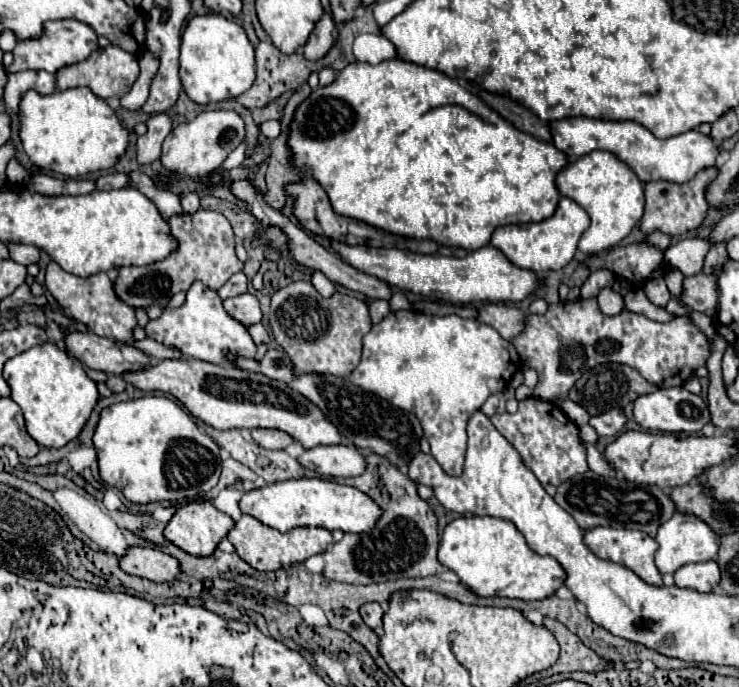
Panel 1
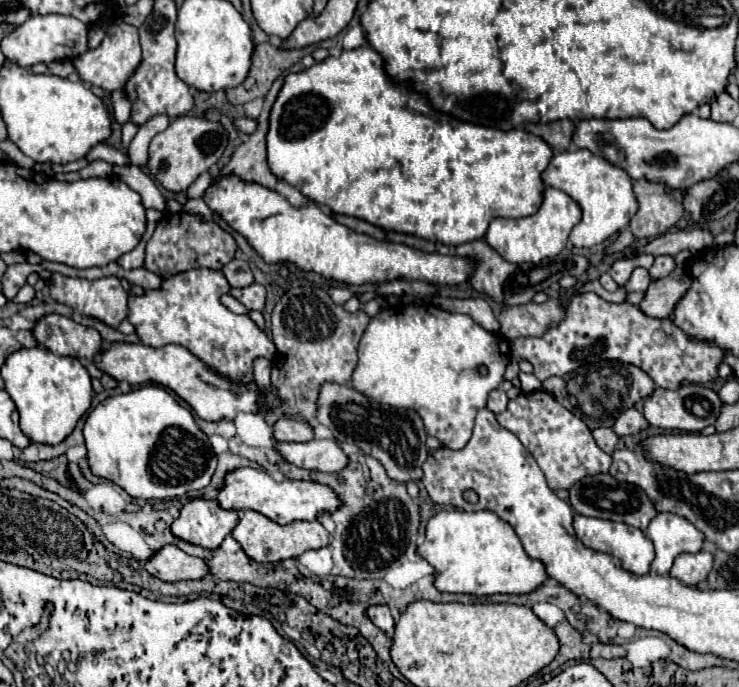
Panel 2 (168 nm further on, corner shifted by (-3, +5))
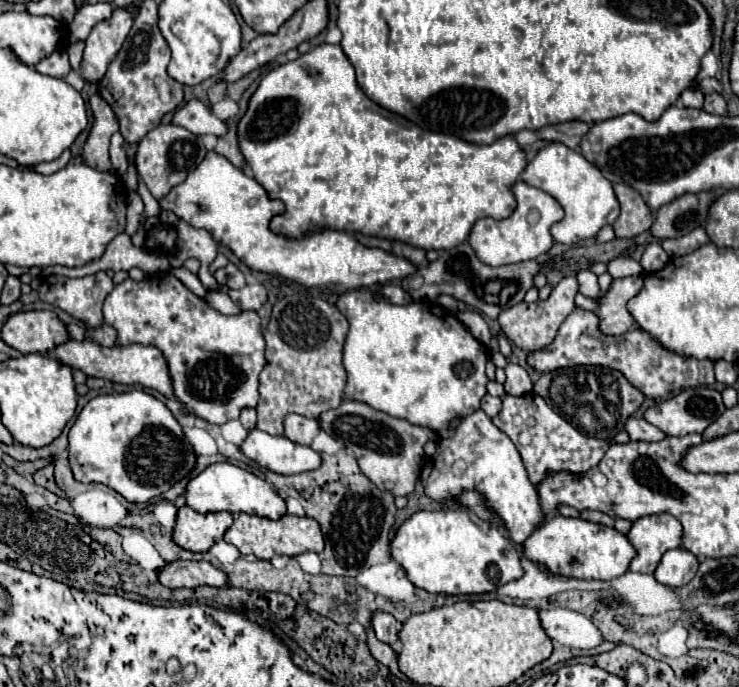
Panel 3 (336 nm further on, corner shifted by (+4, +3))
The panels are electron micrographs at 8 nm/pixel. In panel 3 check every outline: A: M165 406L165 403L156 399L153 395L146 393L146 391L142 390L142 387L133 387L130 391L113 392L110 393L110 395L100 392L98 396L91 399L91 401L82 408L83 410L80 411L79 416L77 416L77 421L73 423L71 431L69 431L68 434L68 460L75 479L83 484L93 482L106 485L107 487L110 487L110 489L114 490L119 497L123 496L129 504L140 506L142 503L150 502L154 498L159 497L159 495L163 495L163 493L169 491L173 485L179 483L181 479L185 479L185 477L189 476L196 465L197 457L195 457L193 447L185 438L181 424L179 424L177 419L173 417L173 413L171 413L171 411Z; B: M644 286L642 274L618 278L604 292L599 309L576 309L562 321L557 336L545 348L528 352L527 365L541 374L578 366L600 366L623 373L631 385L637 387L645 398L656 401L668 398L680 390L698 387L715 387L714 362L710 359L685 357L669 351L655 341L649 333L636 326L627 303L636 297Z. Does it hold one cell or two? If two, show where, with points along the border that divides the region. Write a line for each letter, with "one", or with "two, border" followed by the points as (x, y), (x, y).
A: one
B: two, border (596, 311), (600, 319), (600, 328), (606, 333), (619, 335), (635, 326)

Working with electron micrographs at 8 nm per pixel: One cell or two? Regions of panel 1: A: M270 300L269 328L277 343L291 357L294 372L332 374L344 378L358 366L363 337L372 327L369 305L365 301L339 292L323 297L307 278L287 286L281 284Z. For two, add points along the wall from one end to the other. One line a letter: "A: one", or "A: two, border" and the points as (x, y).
A: one

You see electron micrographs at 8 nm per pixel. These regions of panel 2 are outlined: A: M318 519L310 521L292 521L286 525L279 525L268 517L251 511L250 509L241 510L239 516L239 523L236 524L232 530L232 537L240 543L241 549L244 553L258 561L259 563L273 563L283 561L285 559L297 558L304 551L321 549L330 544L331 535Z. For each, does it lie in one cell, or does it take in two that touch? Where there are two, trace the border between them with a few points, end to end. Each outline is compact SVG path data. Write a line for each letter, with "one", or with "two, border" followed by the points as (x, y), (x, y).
A: one

